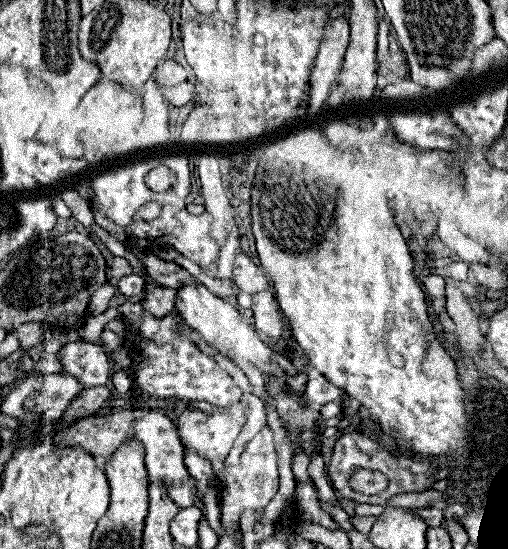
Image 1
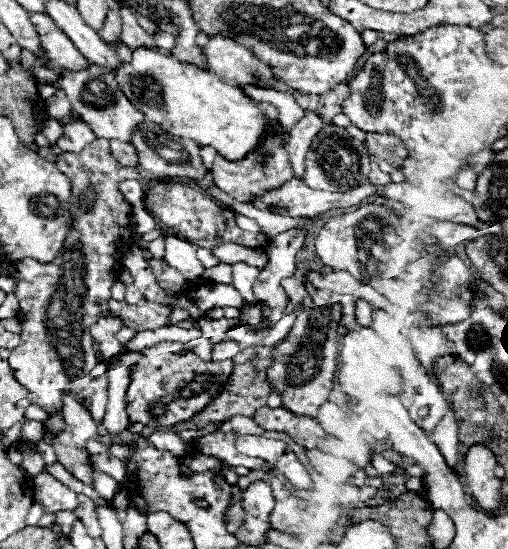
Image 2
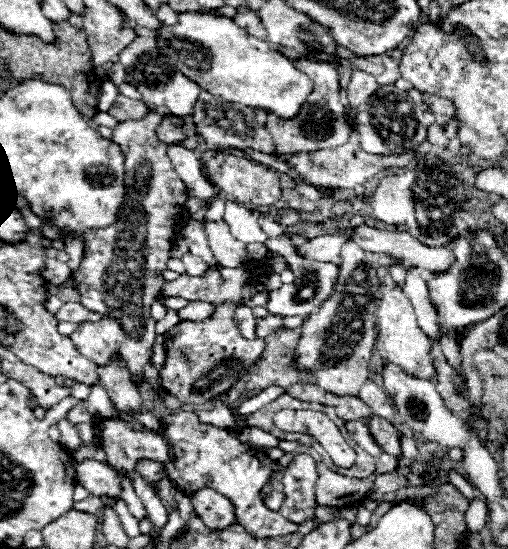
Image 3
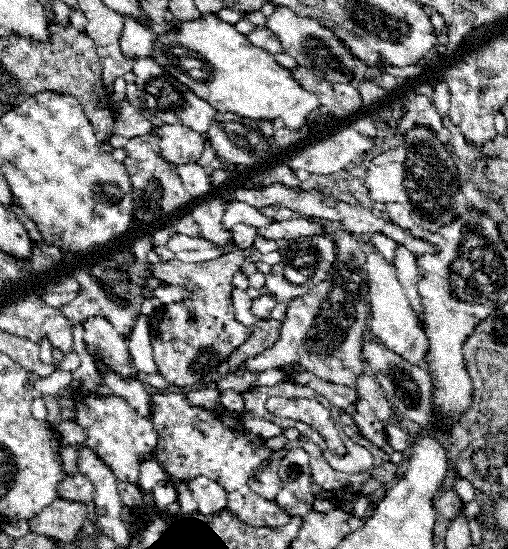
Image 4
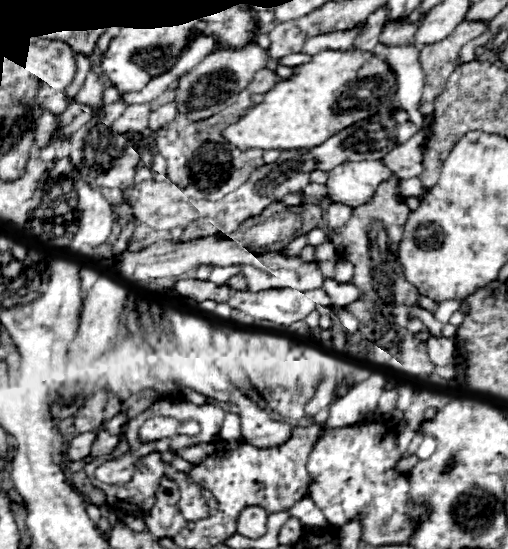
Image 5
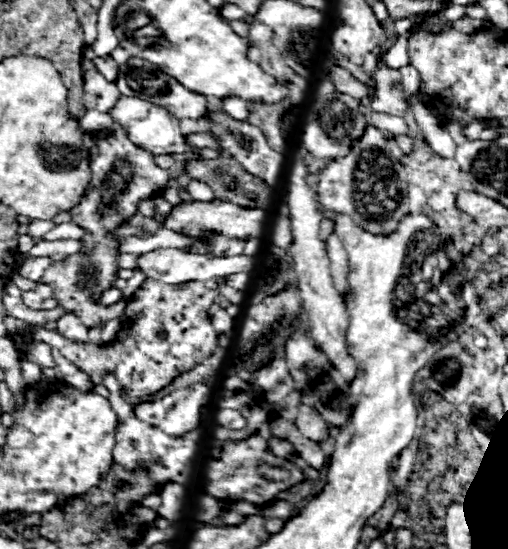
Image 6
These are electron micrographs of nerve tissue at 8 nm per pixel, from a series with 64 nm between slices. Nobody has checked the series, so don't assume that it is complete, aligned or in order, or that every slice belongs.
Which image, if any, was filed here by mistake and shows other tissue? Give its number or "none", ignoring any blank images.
1

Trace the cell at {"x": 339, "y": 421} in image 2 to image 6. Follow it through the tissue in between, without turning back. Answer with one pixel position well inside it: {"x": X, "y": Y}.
{"x": 314, "y": 427}

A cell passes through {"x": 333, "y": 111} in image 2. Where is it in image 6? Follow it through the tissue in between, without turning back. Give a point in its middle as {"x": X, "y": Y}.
{"x": 345, "y": 83}

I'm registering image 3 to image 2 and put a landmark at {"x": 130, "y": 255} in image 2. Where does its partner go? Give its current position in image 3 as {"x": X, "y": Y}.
{"x": 188, "y": 224}

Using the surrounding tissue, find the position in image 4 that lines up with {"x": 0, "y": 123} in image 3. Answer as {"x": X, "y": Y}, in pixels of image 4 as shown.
{"x": 10, "y": 140}

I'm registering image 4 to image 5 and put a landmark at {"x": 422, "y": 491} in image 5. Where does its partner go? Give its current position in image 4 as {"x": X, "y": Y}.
{"x": 37, "y": 451}

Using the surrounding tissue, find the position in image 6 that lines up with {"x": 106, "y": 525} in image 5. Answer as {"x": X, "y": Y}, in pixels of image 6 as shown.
{"x": 271, "y": 523}

